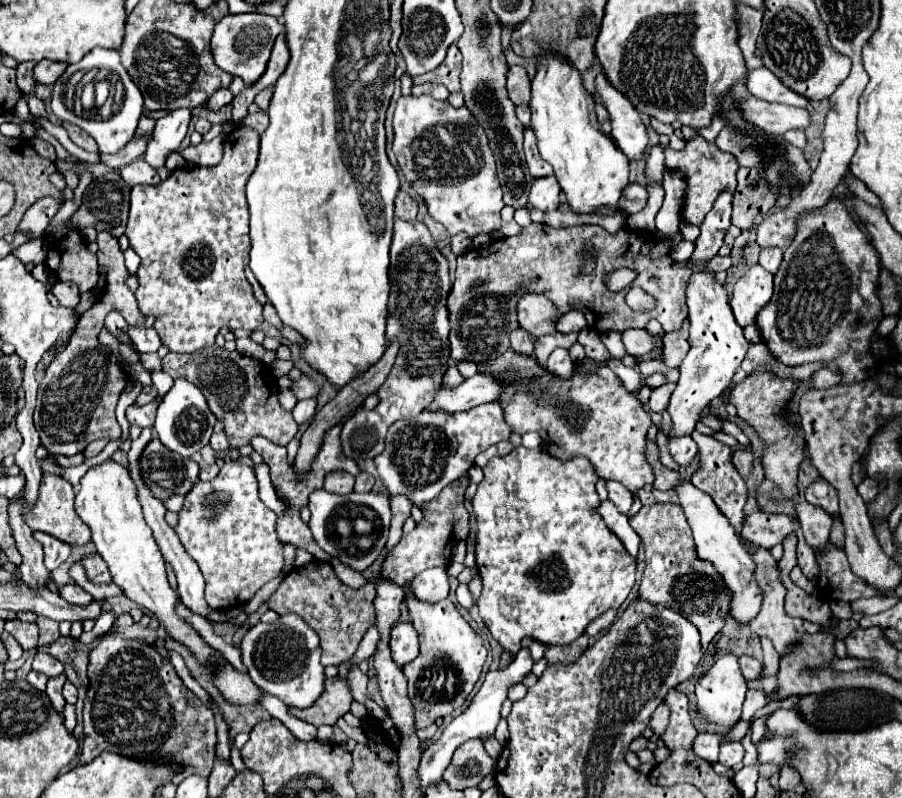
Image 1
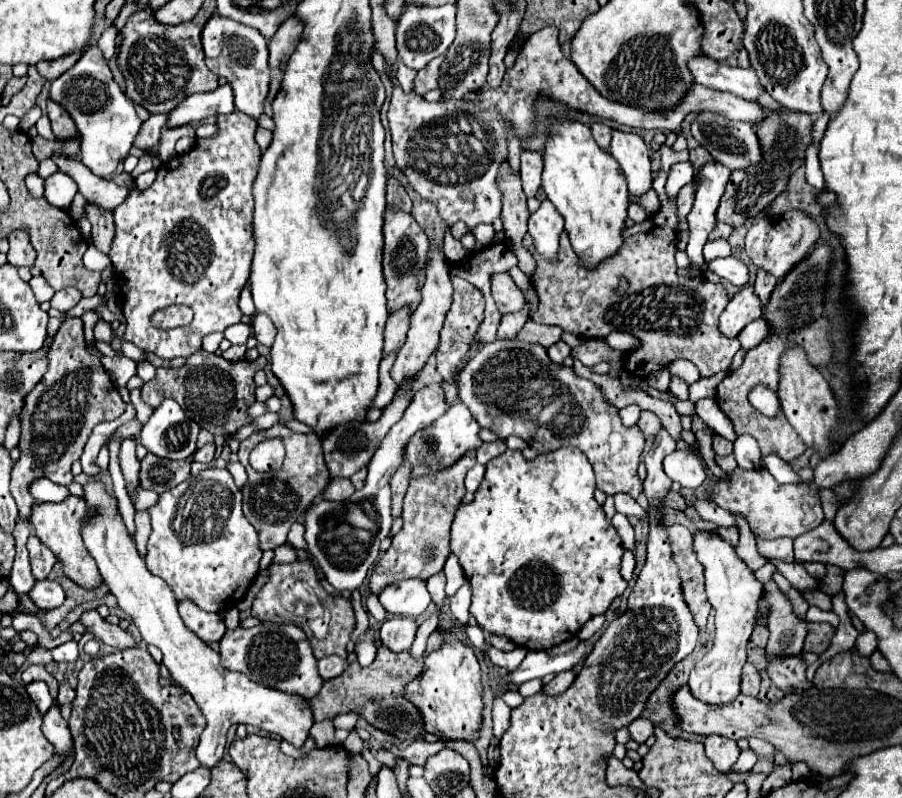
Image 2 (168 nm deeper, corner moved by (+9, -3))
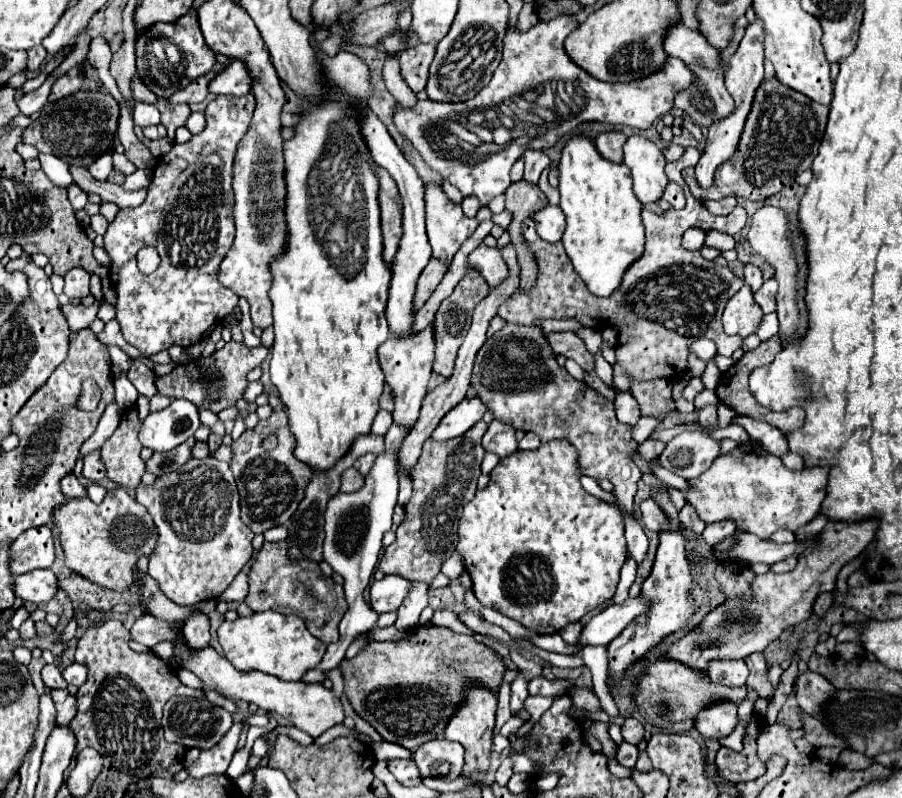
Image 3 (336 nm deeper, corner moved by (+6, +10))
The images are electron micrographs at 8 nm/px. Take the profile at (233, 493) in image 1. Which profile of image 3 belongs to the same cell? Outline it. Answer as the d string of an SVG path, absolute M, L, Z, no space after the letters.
M211 456L203 460L191 458L179 470L159 476L155 484L139 484L135 488L135 498L149 510L159 530L159 544L149 560L147 574L159 584L161 592L175 604L195 606L209 598L217 598L249 562L253 552L251 540L255 534L241 522L239 492L229 464L219 462Z

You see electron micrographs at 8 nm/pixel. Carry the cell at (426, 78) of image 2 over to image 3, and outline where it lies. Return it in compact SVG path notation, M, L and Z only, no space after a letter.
M417 44L415 48L401 52L401 56L399 56L401 76L415 94L425 90L433 56L435 56L435 46L431 46L431 44Z

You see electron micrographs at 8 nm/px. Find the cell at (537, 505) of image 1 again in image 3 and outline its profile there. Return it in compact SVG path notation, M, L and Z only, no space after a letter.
M553 440L551 444L539 446L539 450L535 450L535 452L517 450L515 454L503 458L493 468L489 486L475 494L475 498L467 504L467 508L463 508L463 516L459 520L457 552L463 556L463 562L467 566L465 570L473 580L473 594L477 596L481 606L493 608L493 610L521 622L525 628L529 628L537 634L555 634L563 626L567 626L571 622L579 622L587 612L591 612L593 608L601 606L607 598L611 598L615 594L615 588L617 588L617 582L619 582L619 570L627 560L627 544L625 544L625 536L623 536L623 530L625 530L623 514L613 504L607 504L599 498L587 494L579 484L579 476L581 476L581 472L579 472L575 448L571 448L571 444L567 444L565 440Z

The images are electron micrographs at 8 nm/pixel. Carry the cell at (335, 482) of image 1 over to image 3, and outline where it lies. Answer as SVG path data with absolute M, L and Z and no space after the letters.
M349 468L341 476L341 492L357 492L365 486L363 474L359 474L355 468Z

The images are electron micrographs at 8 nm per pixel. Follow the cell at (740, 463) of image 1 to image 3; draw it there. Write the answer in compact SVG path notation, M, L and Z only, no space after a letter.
M713 404L703 406L703 408L699 410L699 420L701 420L703 426L715 424L715 420L717 420L717 406L713 406Z

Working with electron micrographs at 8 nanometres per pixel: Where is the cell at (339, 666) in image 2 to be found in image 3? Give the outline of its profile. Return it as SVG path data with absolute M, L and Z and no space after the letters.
M391 424L387 436L385 436L385 454L377 456L375 466L371 468L369 476L365 478L365 486L355 492L355 494L339 494L335 498L331 498L327 512L325 512L325 544L323 544L323 552L325 552L325 560L331 564L331 568L335 572L339 572L345 578L345 598L349 604L347 614L343 616L341 624L339 624L339 632L341 638L339 642L327 646L327 652L321 660L321 664L313 670L309 670L301 682L323 682L325 680L325 672L331 668L337 668L339 662L345 656L345 650L349 648L349 644L361 634L372 630L379 620L377 612L371 612L368 603L363 600L363 590L369 584L371 574L375 572L377 566L377 558L381 552L381 538L383 534L391 528L391 514L393 508L397 504L397 462L395 462L395 454L401 448L401 442L405 440L405 434L409 430L407 428L399 428L397 424Z

